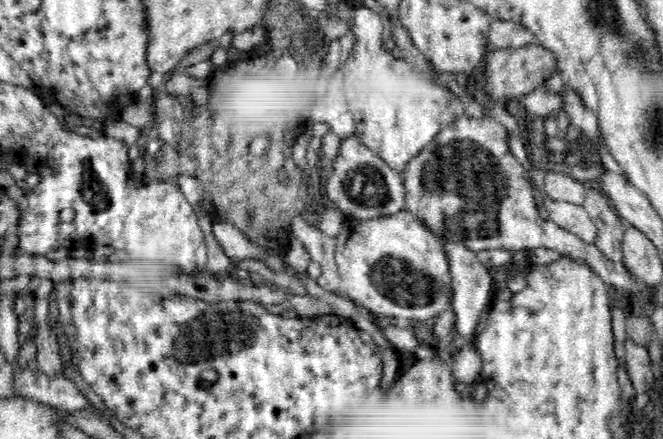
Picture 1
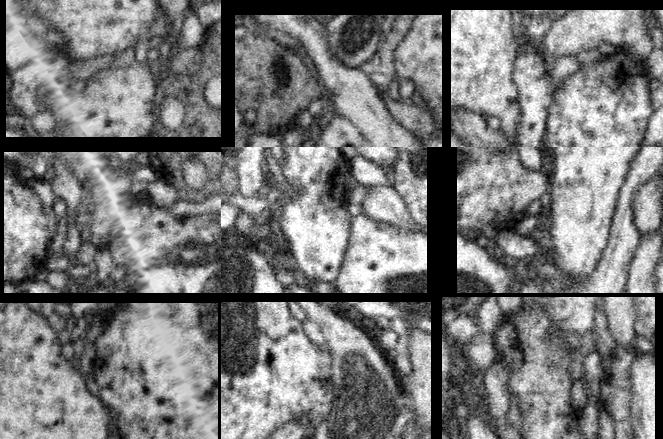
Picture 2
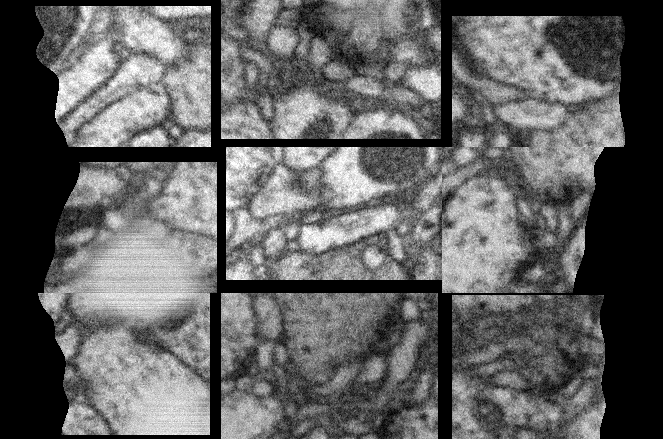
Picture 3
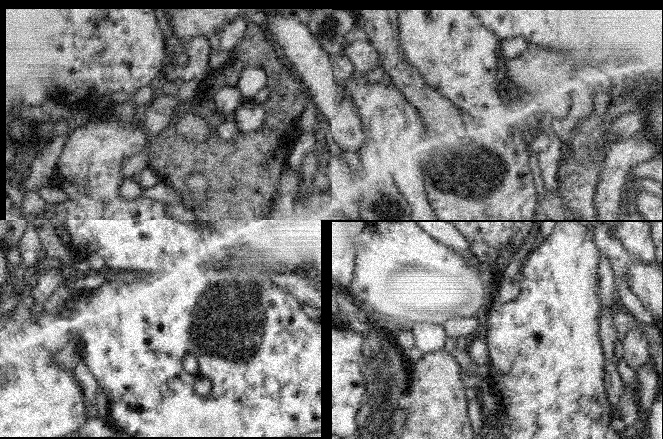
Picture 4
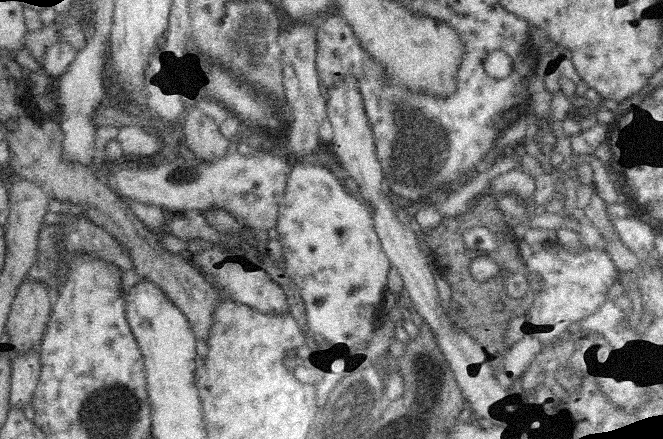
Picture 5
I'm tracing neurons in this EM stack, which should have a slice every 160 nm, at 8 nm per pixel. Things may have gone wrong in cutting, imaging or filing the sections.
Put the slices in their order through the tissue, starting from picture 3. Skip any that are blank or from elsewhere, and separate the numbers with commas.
3, 1, 4, 2, 5

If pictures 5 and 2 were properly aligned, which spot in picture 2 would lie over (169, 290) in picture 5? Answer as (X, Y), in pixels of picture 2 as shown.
(516, 176)

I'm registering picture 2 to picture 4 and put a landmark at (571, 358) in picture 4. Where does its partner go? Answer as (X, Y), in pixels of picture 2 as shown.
(554, 359)

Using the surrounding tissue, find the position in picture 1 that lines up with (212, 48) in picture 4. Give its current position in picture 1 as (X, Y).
(218, 29)

